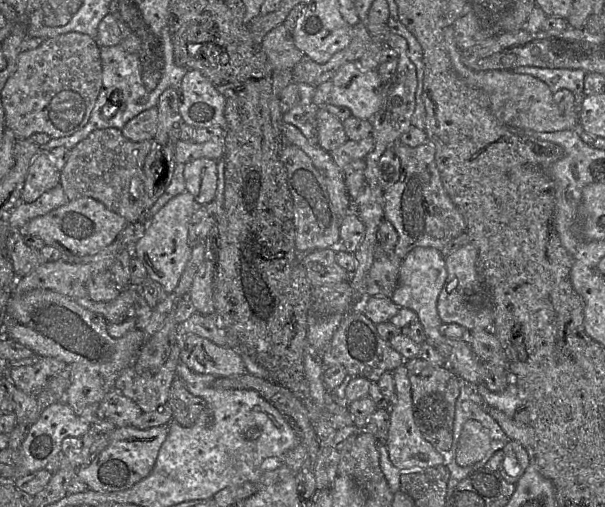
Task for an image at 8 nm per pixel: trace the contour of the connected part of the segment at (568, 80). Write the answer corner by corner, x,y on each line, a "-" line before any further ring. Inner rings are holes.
520,66
512,69
514,73
517,74
527,74
531,75
544,83
546,83
551,92
557,92
560,89
568,89
570,90
575,98
576,106
579,107
579,114
580,114
580,103
582,98
584,97
583,89
584,89
584,80
586,76
586,72
582,69
567,69
567,68
542,68
542,67
535,67
535,66

